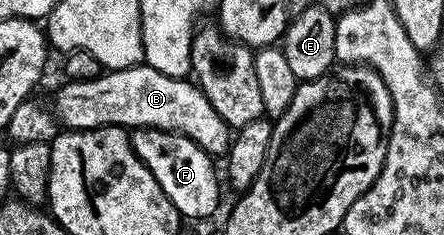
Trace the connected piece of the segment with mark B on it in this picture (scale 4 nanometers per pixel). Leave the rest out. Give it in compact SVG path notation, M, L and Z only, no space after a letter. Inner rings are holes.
M139 65L117 71L105 70L92 79L64 81L56 91L56 107L54 114L61 128L69 131L96 131L99 127L122 127L139 129L156 127L160 131L174 131L177 135L187 135L190 141L213 157L223 156L232 146L234 131L225 120L215 112L213 105L207 100L195 82L187 78L175 79L166 77L166 73L158 73L158 69L147 65Z

